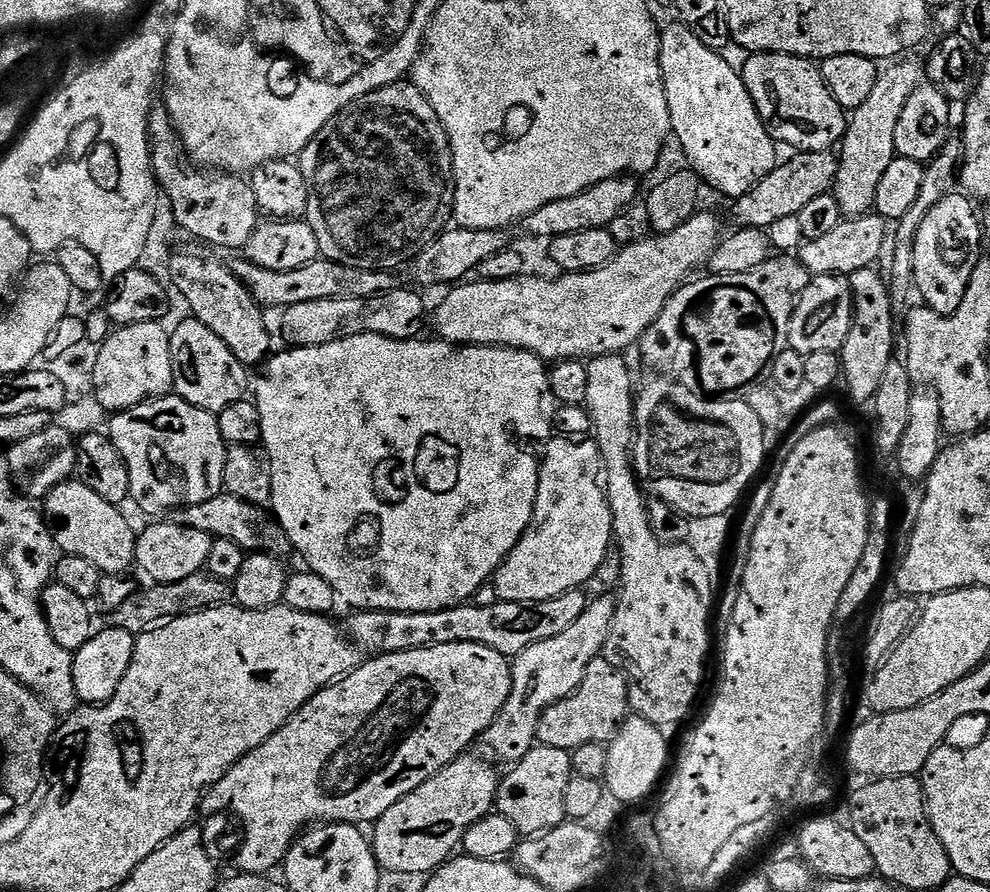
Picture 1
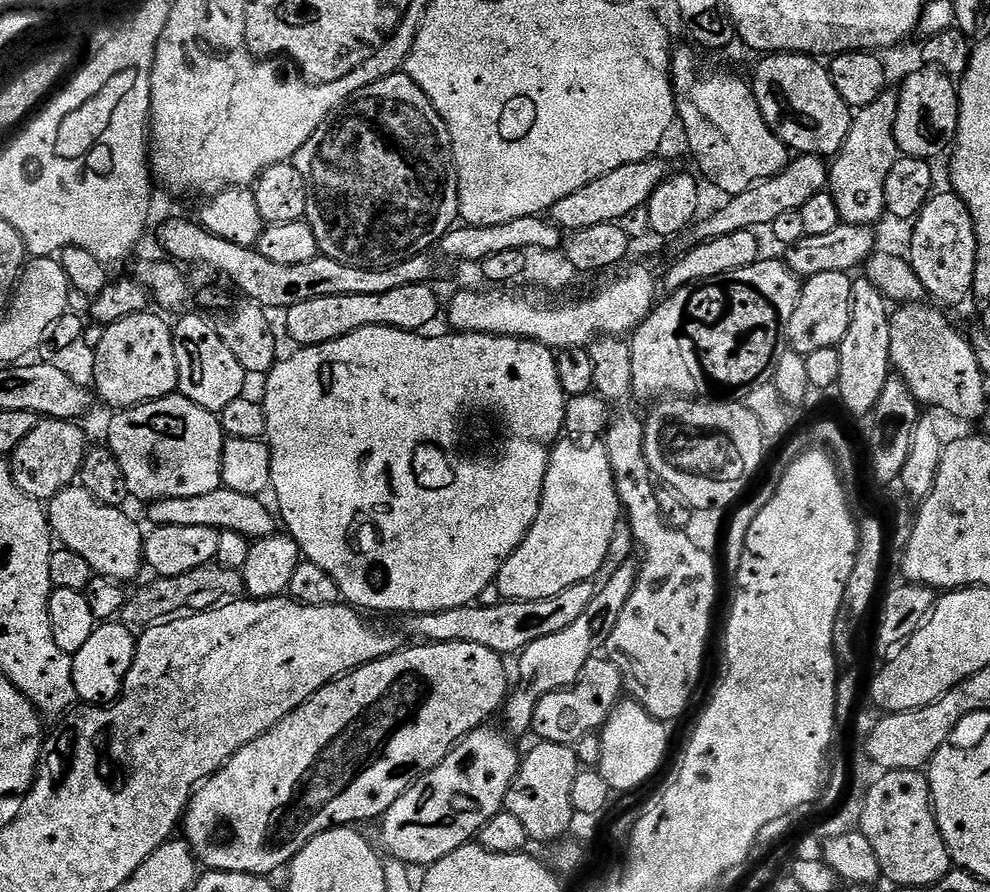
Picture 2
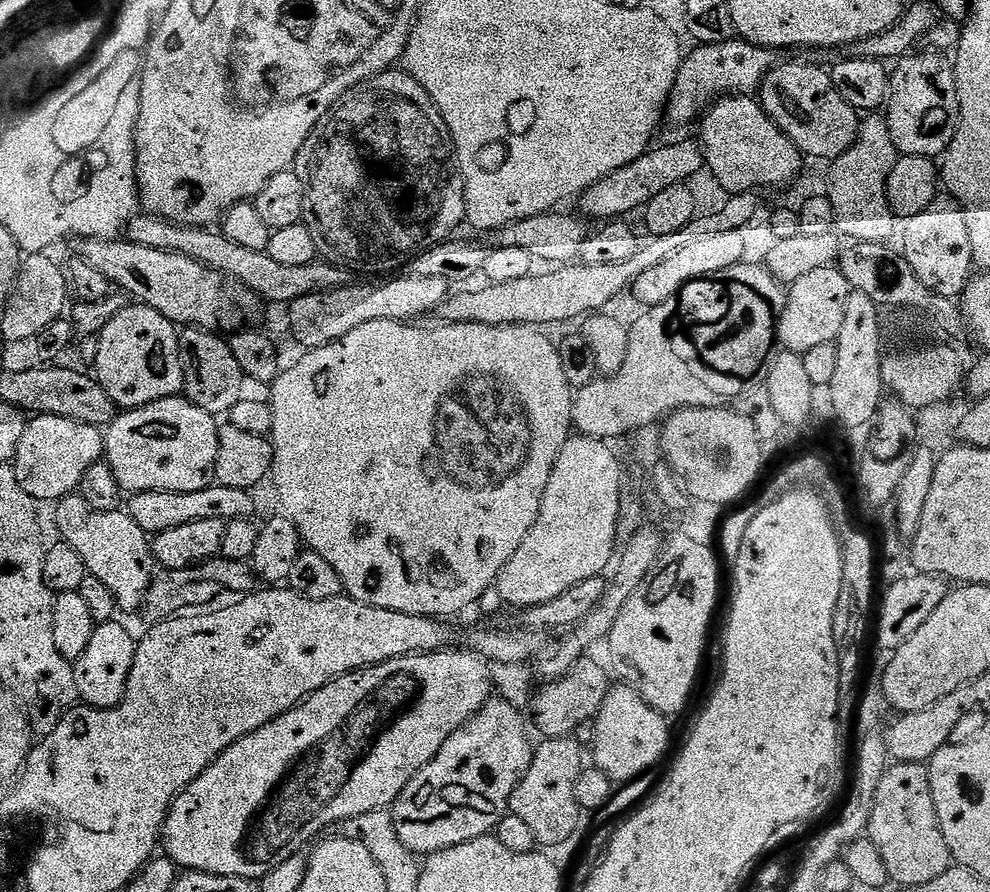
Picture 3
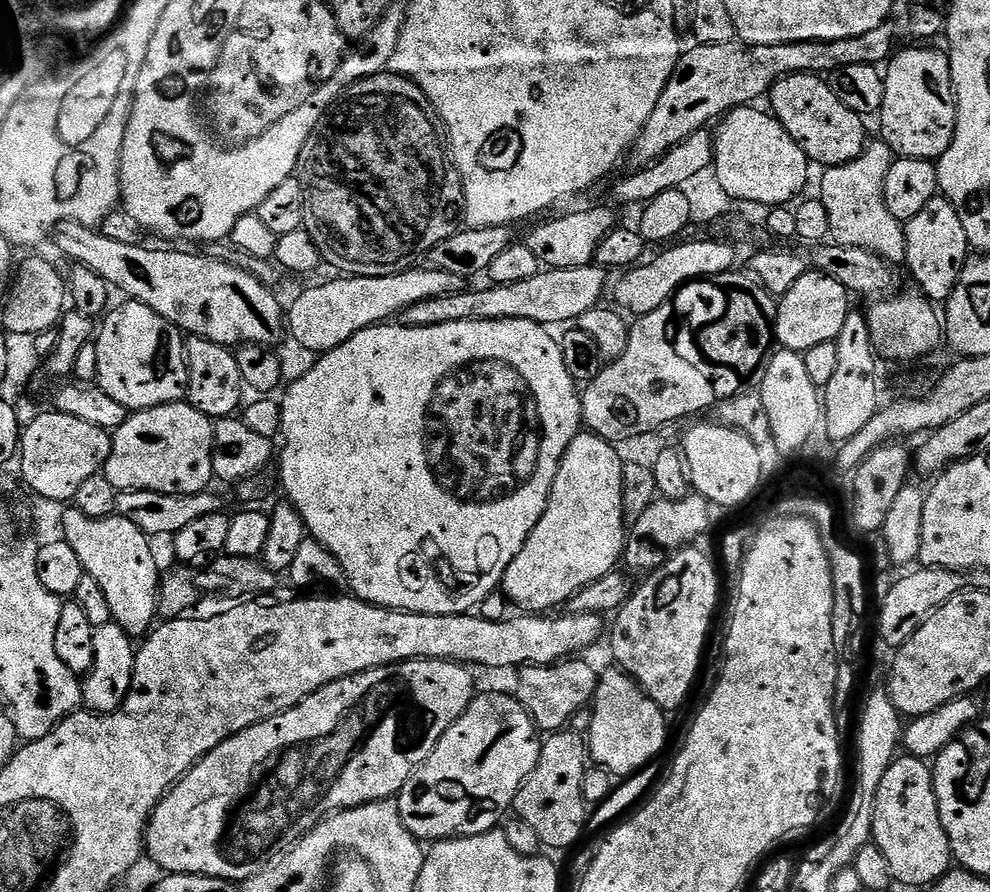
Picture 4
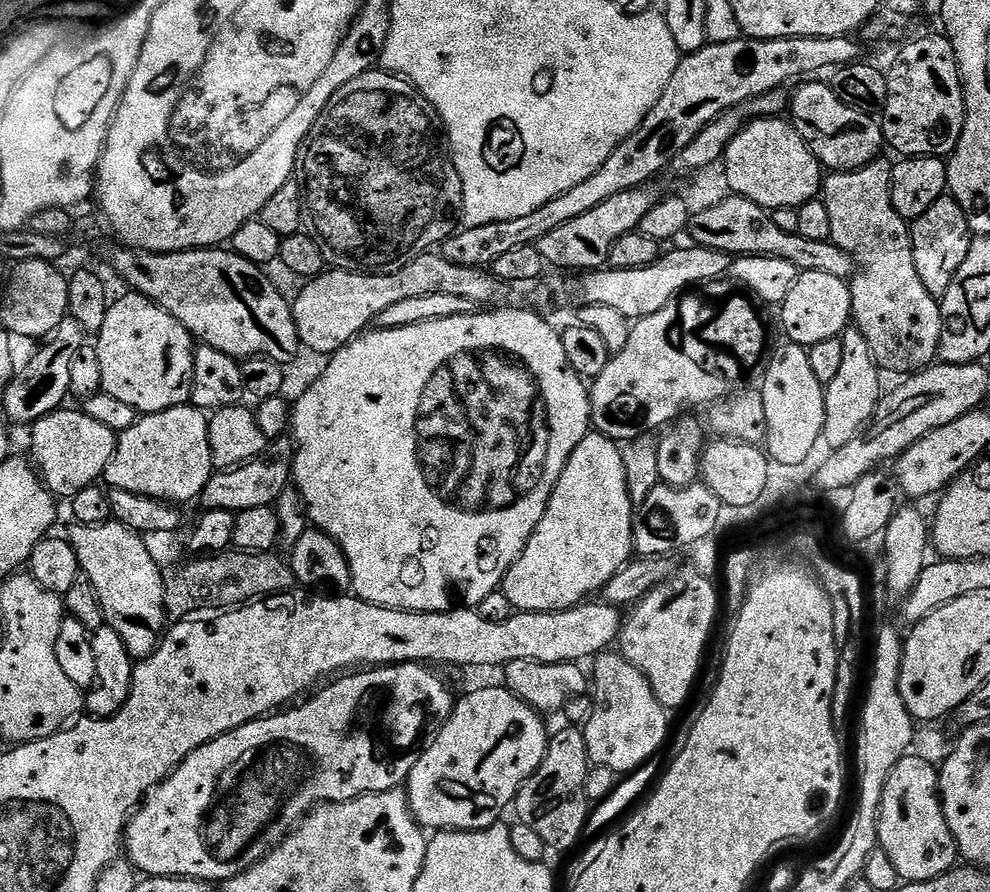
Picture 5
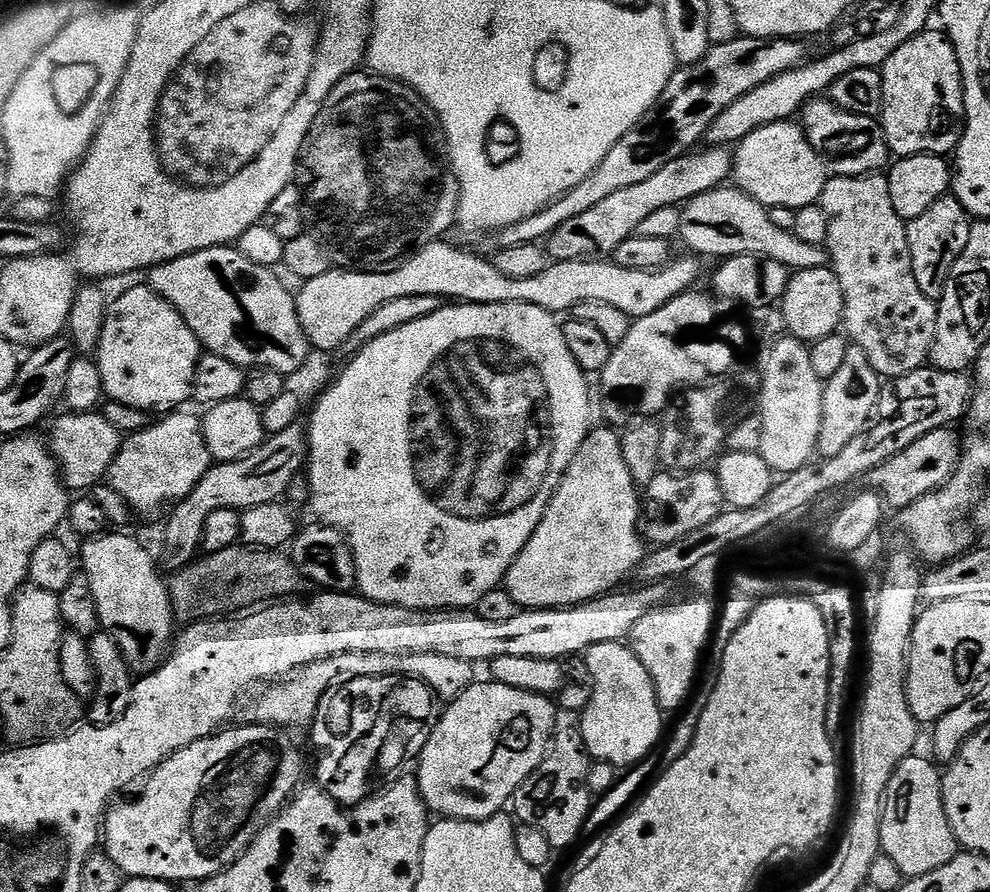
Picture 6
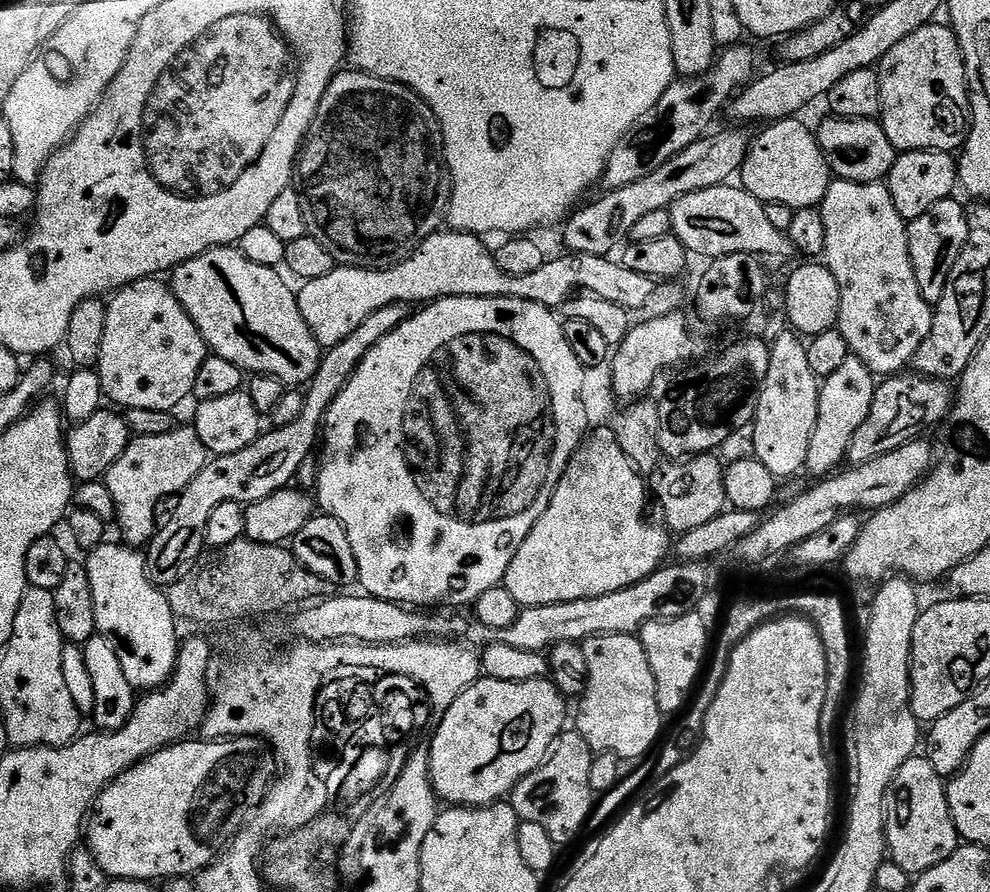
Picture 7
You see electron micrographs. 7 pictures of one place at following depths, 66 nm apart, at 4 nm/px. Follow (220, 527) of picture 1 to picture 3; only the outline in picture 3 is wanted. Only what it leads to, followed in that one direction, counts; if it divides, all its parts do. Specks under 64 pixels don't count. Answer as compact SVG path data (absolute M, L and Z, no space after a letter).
M218 483L193 492L137 492L127 501L126 511L134 518L134 522L138 522L138 526L142 526L144 532L159 534L174 530L174 526L186 526L186 522L203 522L205 518L218 518L225 522L247 520L256 508L252 496L249 489Z

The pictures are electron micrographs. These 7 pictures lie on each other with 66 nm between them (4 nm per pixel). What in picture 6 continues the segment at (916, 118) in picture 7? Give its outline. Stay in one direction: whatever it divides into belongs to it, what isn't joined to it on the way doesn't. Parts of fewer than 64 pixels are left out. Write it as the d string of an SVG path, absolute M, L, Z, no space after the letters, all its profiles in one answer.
M925 30L910 42L898 46L894 54L884 63L882 69L882 90L884 91L884 110L882 127L888 143L889 153L901 156L917 156L929 152L932 156L947 157L955 153L964 135L964 83L960 73L960 63L954 46L943 31Z

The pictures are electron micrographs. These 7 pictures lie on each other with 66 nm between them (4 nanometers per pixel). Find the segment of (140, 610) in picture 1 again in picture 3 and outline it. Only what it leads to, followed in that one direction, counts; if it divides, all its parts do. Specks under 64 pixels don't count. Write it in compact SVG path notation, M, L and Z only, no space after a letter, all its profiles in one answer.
M217 558L190 568L160 570L153 575L152 584L144 595L142 613L145 625L155 626L163 620L175 620L185 614L203 614L209 609L213 612L226 610L237 600L251 596L257 588L258 579L252 565L243 560Z

